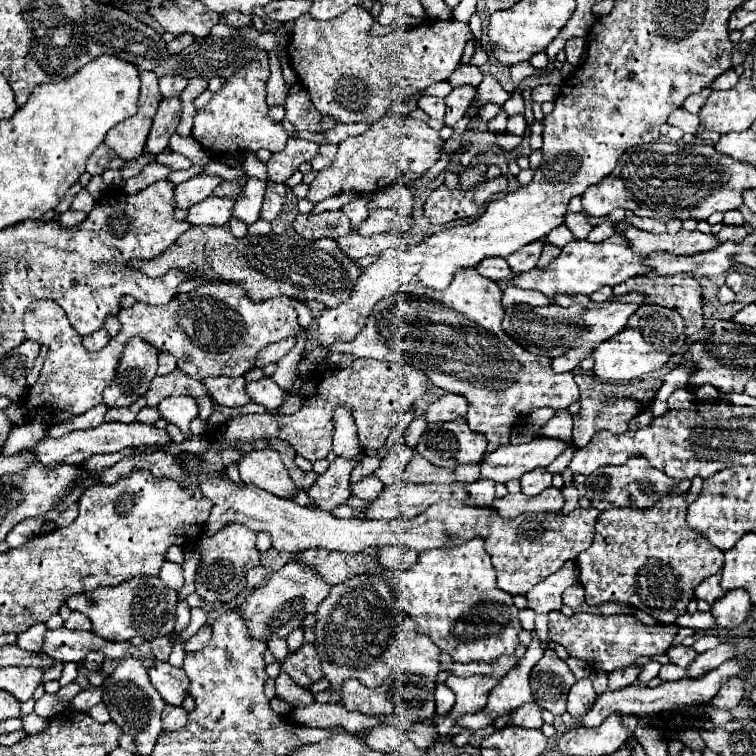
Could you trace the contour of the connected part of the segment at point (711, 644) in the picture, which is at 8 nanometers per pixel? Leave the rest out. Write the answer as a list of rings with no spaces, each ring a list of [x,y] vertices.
[[[703,636],[703,638],[699,638],[699,640],[695,640],[695,644],[693,644],[693,648],[701,654],[701,652],[707,652],[707,650],[711,650],[711,648],[715,648],[717,644],[719,644],[721,640],[717,638],[717,636]]]

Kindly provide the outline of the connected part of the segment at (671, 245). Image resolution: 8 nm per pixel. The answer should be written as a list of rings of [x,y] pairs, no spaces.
[[[625,226],[623,232],[627,234],[627,238],[631,238],[631,246],[635,246],[635,250],[639,250],[641,254],[667,252],[675,256],[691,256],[715,250],[719,246],[719,240],[713,234],[703,234],[699,230],[679,230],[677,234],[649,234]]]

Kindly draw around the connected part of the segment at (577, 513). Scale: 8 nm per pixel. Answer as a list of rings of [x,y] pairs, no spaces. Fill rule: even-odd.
[[[227,476],[225,478],[203,478],[203,494],[215,502],[211,516],[207,520],[207,526],[203,528],[205,536],[213,536],[221,528],[229,524],[243,524],[251,528],[253,532],[267,532],[271,536],[271,546],[279,552],[301,552],[307,548],[323,548],[323,550],[339,550],[339,552],[361,552],[371,546],[407,546],[417,552],[429,550],[429,548],[441,548],[445,542],[461,544],[475,536],[481,536],[485,540],[485,550],[491,556],[493,568],[497,570],[497,588],[503,592],[509,592],[511,596],[527,594],[535,584],[557,572],[567,560],[575,560],[579,552],[583,552],[593,542],[595,534],[595,522],[599,516],[599,510],[595,508],[575,508],[569,514],[563,512],[533,512],[533,514],[521,514],[513,520],[501,518],[493,508],[475,508],[475,506],[463,506],[459,502],[447,500],[437,502],[435,506],[429,506],[419,518],[413,520],[341,520],[333,514],[327,514],[323,510],[299,506],[293,500],[275,498],[273,494],[267,494],[263,490],[255,490],[255,486],[237,486]]]

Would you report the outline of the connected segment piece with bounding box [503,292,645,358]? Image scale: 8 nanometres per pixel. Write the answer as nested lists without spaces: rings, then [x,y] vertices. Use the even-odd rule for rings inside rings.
[[[641,292],[613,296],[611,300],[601,302],[601,304],[595,304],[595,302],[589,302],[587,306],[571,304],[567,308],[557,306],[557,304],[545,306],[545,308],[533,308],[529,304],[515,304],[505,310],[503,328],[525,350],[541,354],[541,356],[557,358],[563,352],[577,348],[581,344],[591,344],[591,342],[601,344],[607,338],[619,334],[627,326],[629,316],[643,304],[645,304],[645,294]]]

